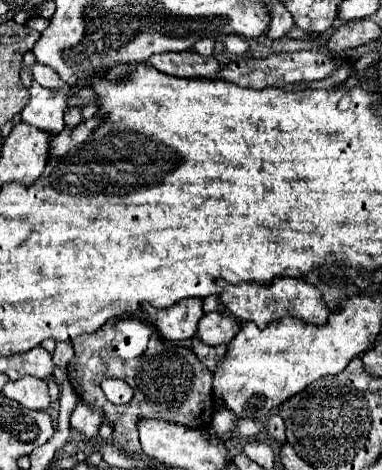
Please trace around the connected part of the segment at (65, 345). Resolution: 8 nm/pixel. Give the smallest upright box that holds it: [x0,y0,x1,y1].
[53,342,75,368]

